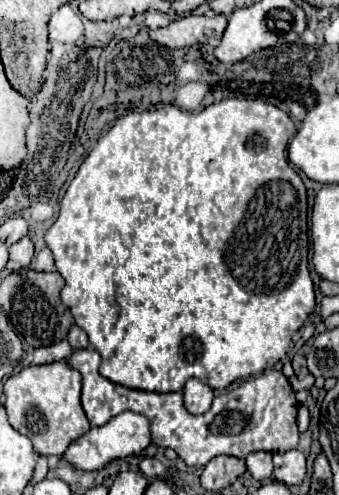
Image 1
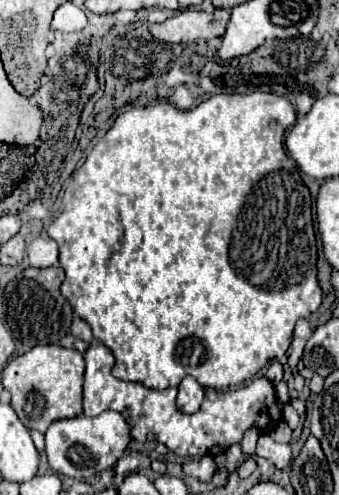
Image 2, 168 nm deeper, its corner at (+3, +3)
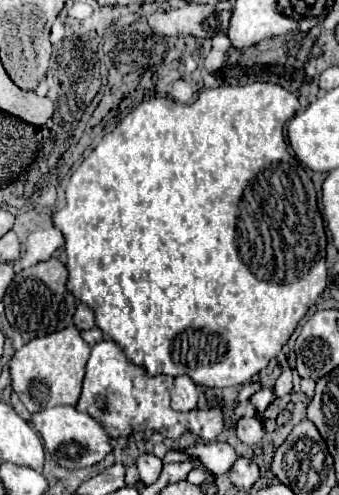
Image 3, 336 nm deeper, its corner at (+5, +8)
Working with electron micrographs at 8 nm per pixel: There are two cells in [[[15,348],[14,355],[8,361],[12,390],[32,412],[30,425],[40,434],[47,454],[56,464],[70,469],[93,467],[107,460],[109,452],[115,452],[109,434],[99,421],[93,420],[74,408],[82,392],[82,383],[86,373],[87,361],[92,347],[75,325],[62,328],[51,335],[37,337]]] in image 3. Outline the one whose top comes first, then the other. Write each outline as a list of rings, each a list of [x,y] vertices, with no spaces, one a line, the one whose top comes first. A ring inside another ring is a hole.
[[[75,325],[62,328],[51,335],[37,337],[15,348],[14,355],[8,361],[12,390],[23,402],[29,412],[39,412],[52,406],[71,405],[75,407],[82,392],[82,383],[86,373],[87,361],[92,347]]]
[[[71,405],[52,406],[31,414],[30,425],[40,434],[47,454],[51,455],[56,464],[70,469],[93,467],[107,460],[109,452],[115,452],[109,434],[102,428],[99,421],[93,420],[88,414],[77,411]]]

